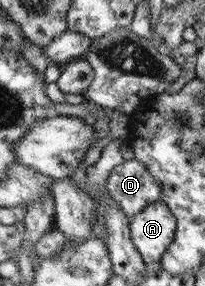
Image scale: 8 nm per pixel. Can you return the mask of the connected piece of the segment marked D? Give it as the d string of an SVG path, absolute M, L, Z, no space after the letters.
M134 158L116 165L105 179L105 185L110 198L120 206L126 219L160 198L158 180L146 171L141 160Z

